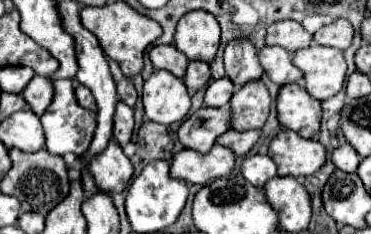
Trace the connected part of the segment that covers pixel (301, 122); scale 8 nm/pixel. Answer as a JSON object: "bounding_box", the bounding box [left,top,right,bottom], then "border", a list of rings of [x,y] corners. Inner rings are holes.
{"bounding_box":[276,83,322,139],"border":[[[290,83],[280,89],[276,109],[278,109],[278,121],[284,127],[296,131],[300,137],[308,139],[320,131],[320,119],[322,119],[320,101],[314,99],[298,83]]]}

